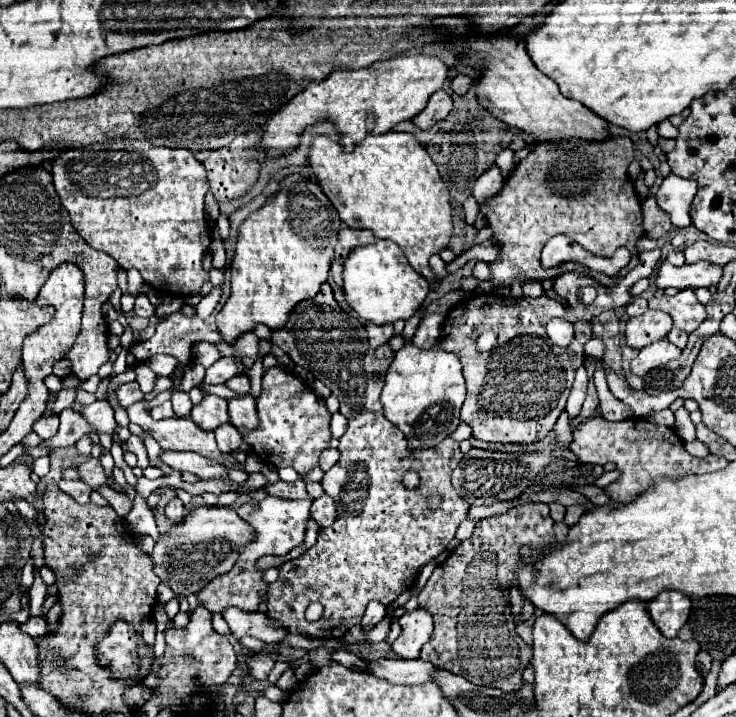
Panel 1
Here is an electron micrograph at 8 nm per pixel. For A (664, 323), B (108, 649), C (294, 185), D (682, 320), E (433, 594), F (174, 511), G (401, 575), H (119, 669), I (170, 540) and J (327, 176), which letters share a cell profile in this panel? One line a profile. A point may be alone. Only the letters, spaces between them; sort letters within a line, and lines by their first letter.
A
B H
C
D
E
F
G
I
J

